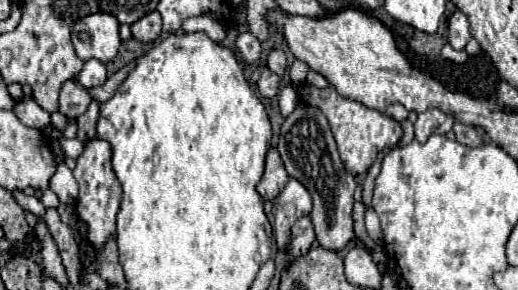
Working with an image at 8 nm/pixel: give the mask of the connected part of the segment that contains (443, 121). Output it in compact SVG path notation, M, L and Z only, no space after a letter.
M427 109L419 113L415 121L415 139L419 143L425 143L425 139L433 133L447 135L455 123L455 117L449 113L443 113L441 109Z

